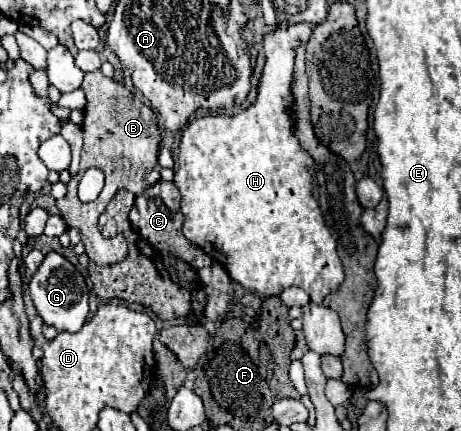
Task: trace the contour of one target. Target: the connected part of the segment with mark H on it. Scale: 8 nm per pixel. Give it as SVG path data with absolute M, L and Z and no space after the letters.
M300 22L276 26L264 34L266 62L258 80L254 104L234 116L212 114L192 120L180 138L180 164L174 174L174 184L182 196L180 210L186 218L182 228L184 236L206 250L206 254L212 256L214 252L216 256L212 258L224 264L234 282L264 296L278 296L290 286L300 286L314 302L322 302L326 294L338 290L344 270L336 252L336 240L326 228L320 206L312 196L310 168L314 166L314 158L300 146L300 140L294 134L294 58L296 48L308 42L310 32L312 28Z

